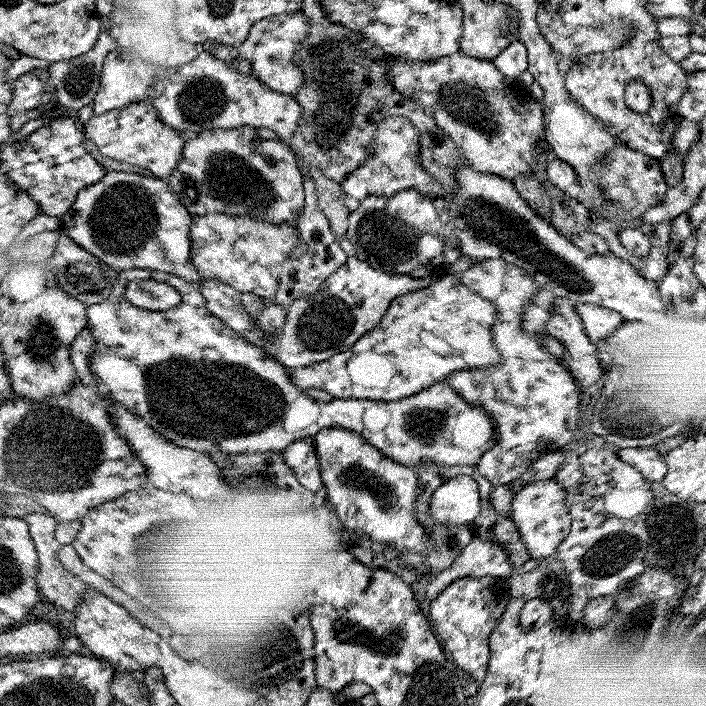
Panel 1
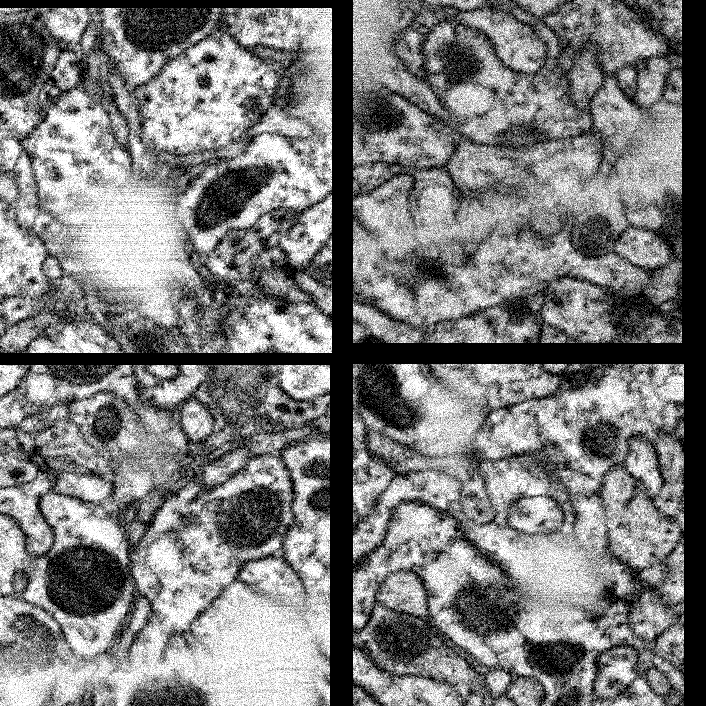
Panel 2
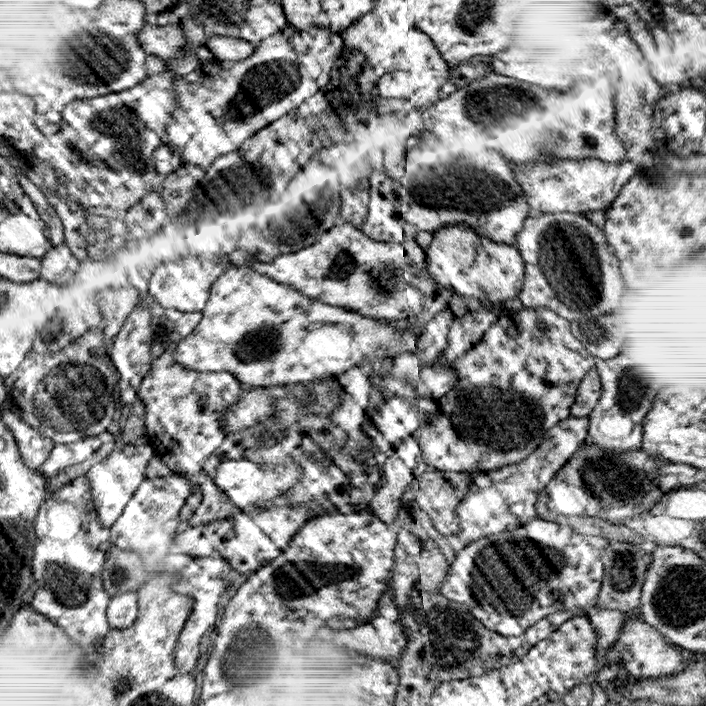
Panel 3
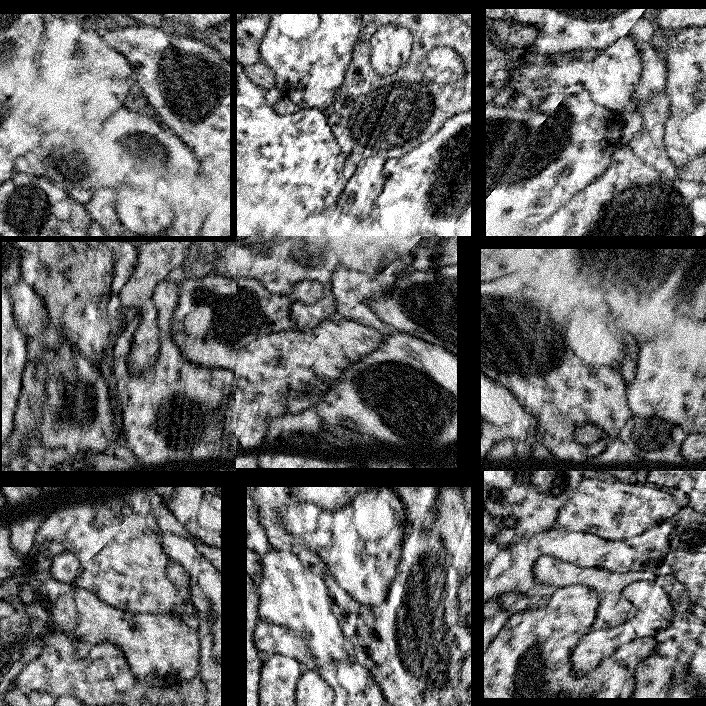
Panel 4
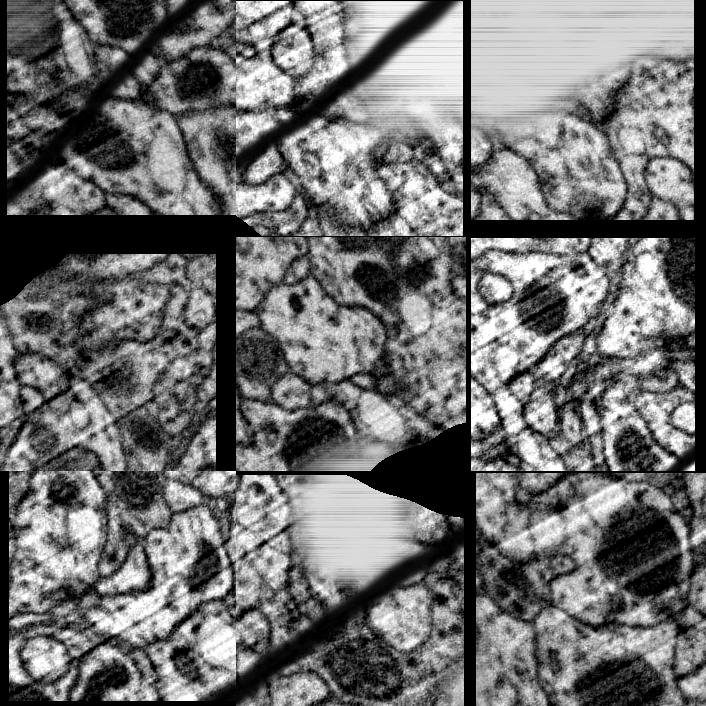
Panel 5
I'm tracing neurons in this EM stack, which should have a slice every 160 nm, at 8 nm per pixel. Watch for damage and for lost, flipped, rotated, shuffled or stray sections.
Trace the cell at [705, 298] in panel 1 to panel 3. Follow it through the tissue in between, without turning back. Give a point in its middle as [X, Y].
[58, 264]

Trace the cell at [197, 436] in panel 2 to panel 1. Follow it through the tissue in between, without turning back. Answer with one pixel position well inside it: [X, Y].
[489, 27]

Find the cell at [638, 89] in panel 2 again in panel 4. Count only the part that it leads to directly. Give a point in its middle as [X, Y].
[702, 480]

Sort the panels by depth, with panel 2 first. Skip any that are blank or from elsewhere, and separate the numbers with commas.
2, 5, 4, 1, 3

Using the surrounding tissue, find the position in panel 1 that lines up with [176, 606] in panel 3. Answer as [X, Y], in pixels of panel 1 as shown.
[490, 628]

